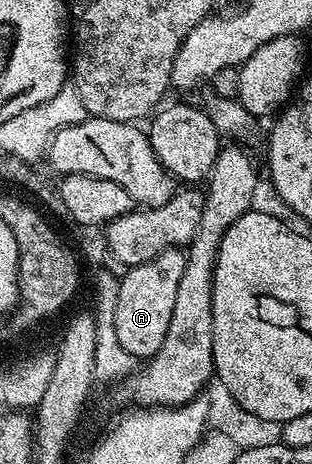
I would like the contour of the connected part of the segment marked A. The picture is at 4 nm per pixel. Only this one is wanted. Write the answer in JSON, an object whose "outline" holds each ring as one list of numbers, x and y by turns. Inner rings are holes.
{"outline":[[169,248,156,258,129,269,127,275,121,277,113,297,114,321,116,338,120,338,120,346,124,346,128,354,135,358,149,358,156,354,156,350,160,350,164,334,168,334,168,326,172,322,172,310,176,306,176,289,180,287,185,265,186,252,178,248]]}

